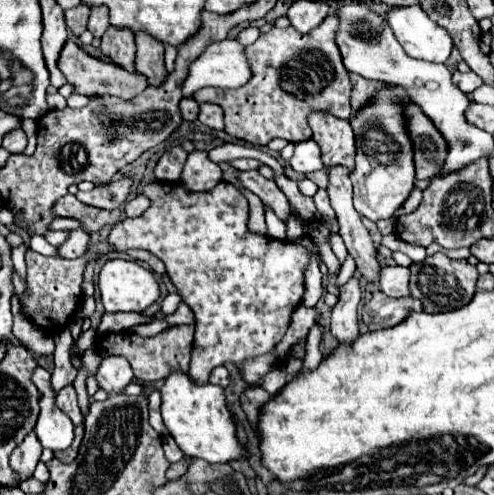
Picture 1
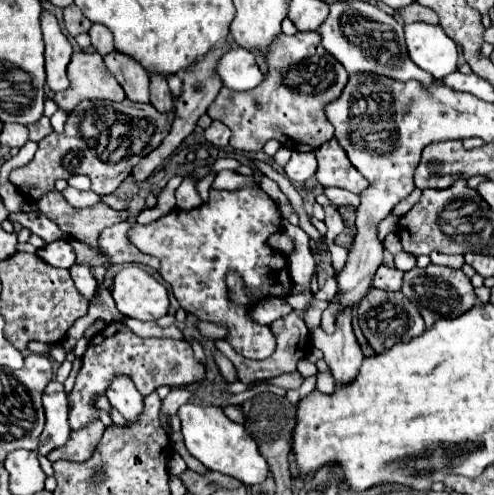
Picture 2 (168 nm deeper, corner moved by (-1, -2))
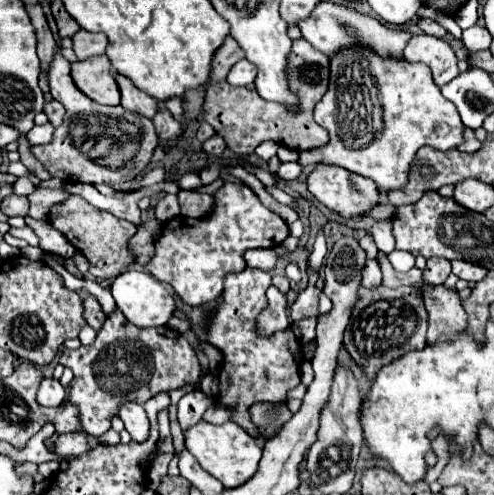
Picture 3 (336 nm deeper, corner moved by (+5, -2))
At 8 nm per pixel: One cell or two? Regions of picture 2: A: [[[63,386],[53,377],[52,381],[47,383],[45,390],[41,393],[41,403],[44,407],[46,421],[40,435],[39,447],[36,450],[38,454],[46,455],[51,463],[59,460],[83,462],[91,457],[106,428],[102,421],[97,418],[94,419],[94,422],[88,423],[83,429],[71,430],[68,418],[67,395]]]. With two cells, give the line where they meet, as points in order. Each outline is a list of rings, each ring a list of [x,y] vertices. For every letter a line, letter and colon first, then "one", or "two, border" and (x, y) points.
A: two, border (72, 430), (67, 442), (63, 446), (53, 449), (46, 456)

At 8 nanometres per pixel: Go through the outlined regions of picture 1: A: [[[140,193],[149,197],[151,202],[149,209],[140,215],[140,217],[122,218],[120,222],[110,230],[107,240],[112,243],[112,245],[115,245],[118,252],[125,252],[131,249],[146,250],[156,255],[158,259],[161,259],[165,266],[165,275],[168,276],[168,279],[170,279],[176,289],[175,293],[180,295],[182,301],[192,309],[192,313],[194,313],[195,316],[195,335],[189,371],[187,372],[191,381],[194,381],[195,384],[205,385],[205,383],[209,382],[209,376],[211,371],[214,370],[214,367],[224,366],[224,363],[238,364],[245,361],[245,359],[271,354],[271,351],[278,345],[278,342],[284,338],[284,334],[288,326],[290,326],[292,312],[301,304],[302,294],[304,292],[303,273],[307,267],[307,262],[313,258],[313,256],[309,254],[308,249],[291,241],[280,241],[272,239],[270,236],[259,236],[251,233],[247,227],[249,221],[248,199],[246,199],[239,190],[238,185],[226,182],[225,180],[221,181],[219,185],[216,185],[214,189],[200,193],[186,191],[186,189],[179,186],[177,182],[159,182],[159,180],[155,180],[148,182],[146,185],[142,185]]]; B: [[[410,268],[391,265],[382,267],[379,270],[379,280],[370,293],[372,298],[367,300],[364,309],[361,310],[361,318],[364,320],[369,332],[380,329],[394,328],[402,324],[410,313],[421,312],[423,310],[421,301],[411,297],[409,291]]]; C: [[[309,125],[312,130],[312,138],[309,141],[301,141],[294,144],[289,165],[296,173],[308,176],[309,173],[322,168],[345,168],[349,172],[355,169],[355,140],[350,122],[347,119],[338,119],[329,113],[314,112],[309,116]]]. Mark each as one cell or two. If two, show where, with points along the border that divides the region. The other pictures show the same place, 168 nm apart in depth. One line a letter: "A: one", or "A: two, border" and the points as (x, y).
A: one
B: two, border (375, 288), (382, 290), (392, 297), (410, 296)
C: two, border (311, 138), (317, 145), (323, 167)

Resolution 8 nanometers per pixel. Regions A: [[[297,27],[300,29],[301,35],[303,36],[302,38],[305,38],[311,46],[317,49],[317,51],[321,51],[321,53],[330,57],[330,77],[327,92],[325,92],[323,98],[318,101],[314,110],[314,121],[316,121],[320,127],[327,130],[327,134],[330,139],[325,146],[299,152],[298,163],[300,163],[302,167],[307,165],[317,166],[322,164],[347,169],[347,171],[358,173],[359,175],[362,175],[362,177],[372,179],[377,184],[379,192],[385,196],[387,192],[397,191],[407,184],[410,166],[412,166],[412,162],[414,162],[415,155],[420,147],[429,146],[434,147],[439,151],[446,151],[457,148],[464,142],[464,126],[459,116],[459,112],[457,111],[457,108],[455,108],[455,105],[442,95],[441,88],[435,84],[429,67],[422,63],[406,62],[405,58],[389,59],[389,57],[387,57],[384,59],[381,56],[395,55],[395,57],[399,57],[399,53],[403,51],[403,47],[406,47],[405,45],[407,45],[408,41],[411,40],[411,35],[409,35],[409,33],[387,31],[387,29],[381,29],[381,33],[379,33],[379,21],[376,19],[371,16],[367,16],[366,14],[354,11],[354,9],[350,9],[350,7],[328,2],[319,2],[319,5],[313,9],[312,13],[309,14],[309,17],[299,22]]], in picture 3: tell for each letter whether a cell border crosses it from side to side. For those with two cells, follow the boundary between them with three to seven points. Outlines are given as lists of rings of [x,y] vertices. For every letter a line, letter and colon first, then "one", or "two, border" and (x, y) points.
A: two, border (380, 55), (370, 46), (356, 43), (343, 46), (329, 56)

